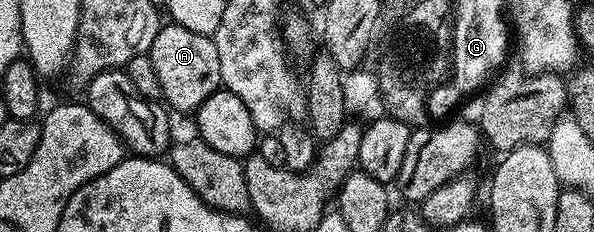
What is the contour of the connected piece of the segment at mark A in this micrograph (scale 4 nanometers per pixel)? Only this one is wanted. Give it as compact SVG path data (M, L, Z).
M176 23L168 24L157 31L157 39L153 39L149 56L153 59L157 80L161 82L163 101L172 110L180 109L190 114L199 109L201 103L205 103L205 99L209 99L209 95L216 93L223 84L217 47L210 36L198 34Z

